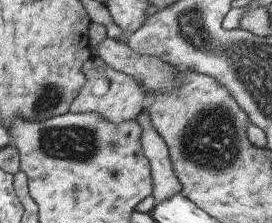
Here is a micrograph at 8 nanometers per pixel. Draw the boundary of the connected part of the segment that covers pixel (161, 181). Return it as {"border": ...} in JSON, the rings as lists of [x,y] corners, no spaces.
{"border":[[[148,108],[141,109],[136,116],[136,121],[141,125],[141,147],[143,153],[151,164],[151,179],[153,179],[152,196],[156,204],[169,200],[182,190],[182,185],[173,171],[168,147],[163,138],[153,128]]]}

